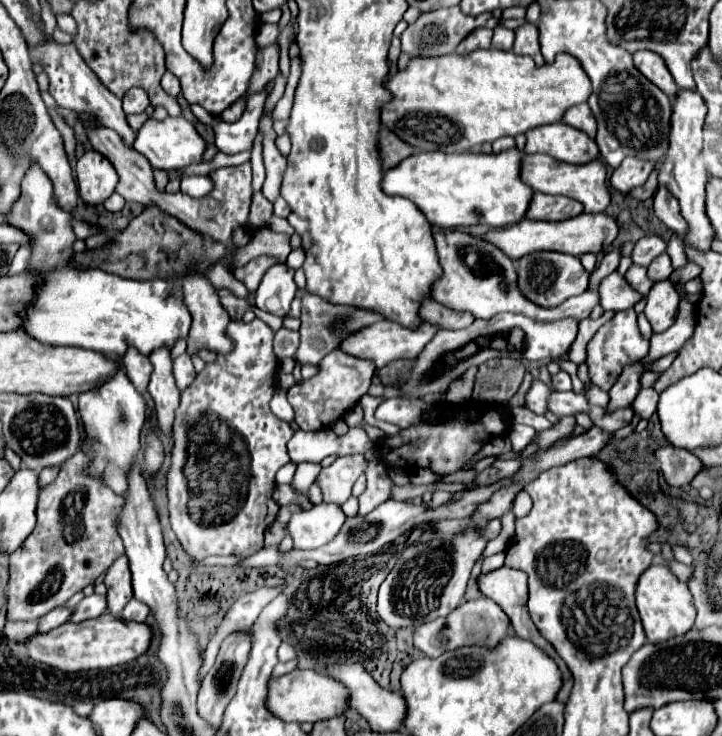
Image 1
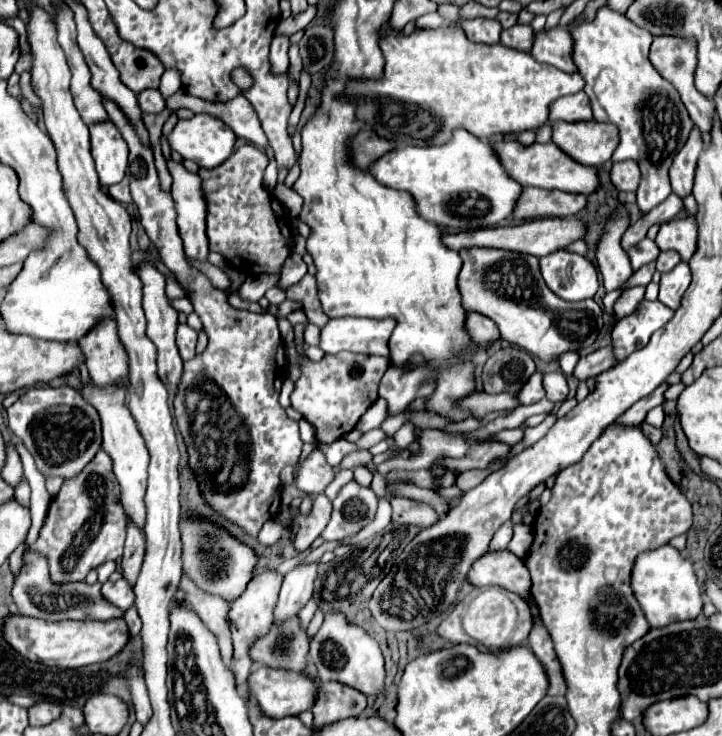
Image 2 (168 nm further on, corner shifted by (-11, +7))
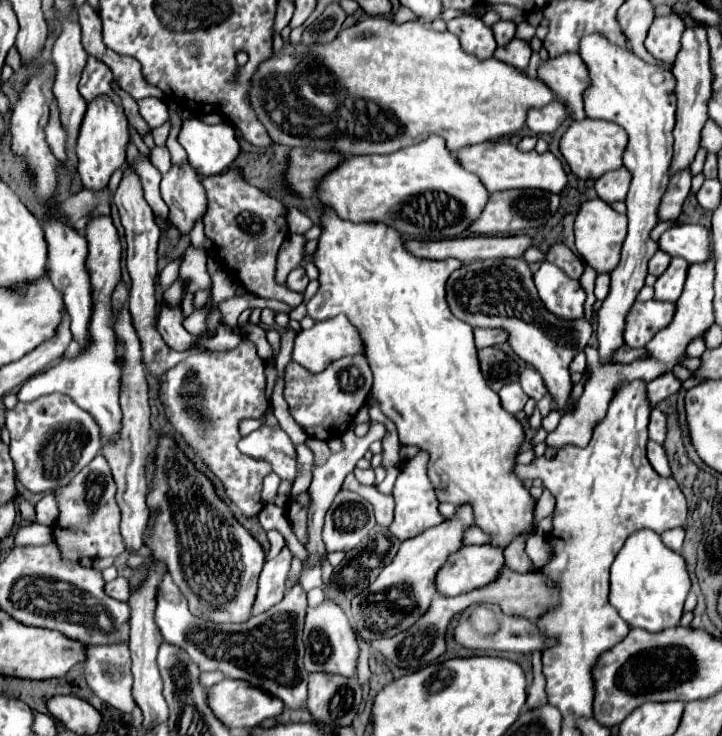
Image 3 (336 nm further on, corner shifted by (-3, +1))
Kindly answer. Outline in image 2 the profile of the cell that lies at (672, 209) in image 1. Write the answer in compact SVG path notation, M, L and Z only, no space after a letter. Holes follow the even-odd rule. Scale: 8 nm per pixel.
M694 128L686 146L676 154L672 166L670 166L670 182L672 182L672 192L680 198L686 198L692 192L692 182L694 182L694 170L696 162L702 150L702 140L700 132Z

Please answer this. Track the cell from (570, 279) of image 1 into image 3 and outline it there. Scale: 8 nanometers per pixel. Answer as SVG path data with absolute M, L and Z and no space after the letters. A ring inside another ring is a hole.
M544 262L534 274L534 282L548 312L562 320L578 320L584 316L586 292L578 284L578 280L568 278L560 268Z

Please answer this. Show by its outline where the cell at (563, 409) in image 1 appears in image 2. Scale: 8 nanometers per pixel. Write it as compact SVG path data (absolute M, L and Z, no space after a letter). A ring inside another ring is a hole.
M552 372L552 374L544 374L544 390L546 390L546 398L552 400L554 404L564 402L568 398L568 384L562 372Z

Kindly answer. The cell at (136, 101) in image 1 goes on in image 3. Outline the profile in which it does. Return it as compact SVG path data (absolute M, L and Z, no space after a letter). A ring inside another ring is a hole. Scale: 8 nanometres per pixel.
M144 98L144 100L138 100L138 106L140 106L140 114L142 118L146 120L146 124L150 126L150 130L162 126L166 120L168 120L168 108L162 100L158 98Z

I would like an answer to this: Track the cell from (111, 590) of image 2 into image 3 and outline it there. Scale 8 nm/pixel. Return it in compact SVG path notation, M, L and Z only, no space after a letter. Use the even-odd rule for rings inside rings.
M122 576L114 578L112 582L106 584L106 594L116 598L116 600L120 600L120 602L126 602L128 596L130 596L130 584L128 584L128 580L122 578Z

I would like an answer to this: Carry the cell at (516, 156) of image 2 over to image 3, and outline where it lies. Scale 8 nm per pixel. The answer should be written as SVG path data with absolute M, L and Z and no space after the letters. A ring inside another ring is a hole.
M490 140L490 142L464 146L456 152L456 160L464 170L476 174L488 192L512 190L512 188L540 188L560 194L562 188L566 186L566 172L554 154L550 152L538 154L536 150L520 152L516 146L508 142Z

